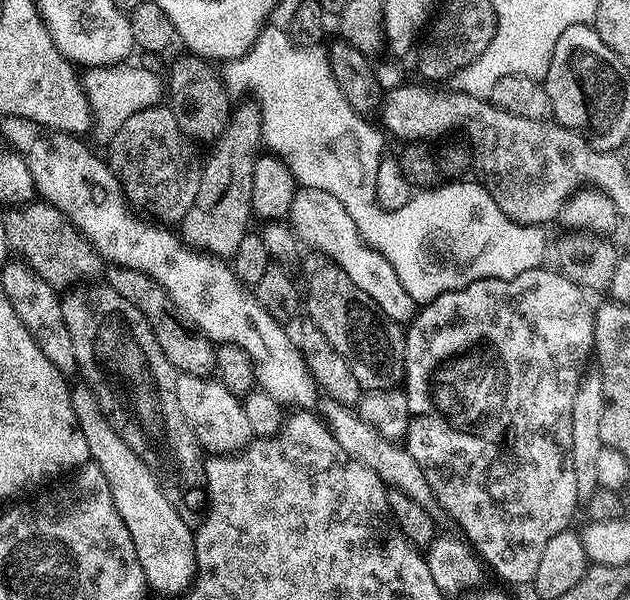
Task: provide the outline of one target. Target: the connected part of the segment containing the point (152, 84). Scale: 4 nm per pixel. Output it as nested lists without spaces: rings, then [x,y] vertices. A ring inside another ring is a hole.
[[[103,66],[86,68],[81,77],[82,89],[90,103],[92,133],[98,140],[108,142],[120,130],[120,126],[132,114],[145,108],[153,108],[164,96],[164,80],[146,68],[126,68],[127,66]]]

